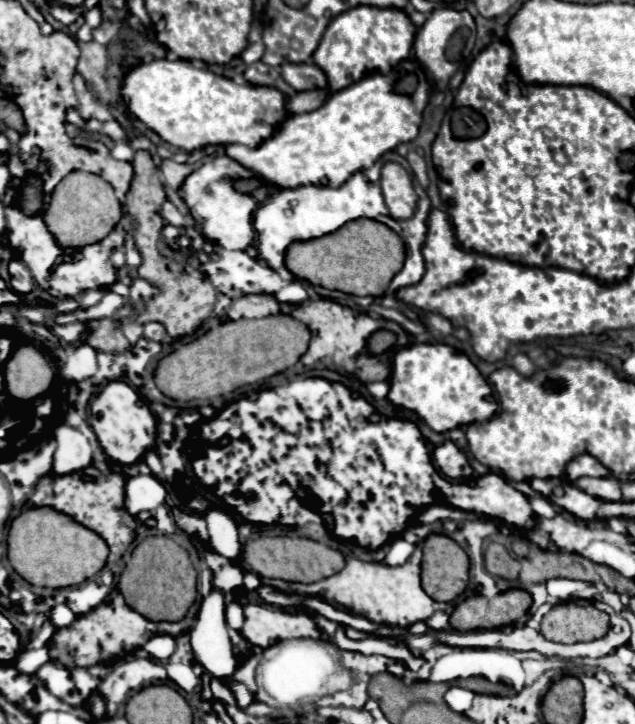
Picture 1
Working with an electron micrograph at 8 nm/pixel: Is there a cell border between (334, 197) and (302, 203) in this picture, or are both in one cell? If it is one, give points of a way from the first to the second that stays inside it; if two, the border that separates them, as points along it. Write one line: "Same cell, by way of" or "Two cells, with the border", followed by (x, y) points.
Same cell, by way of (318, 201)

